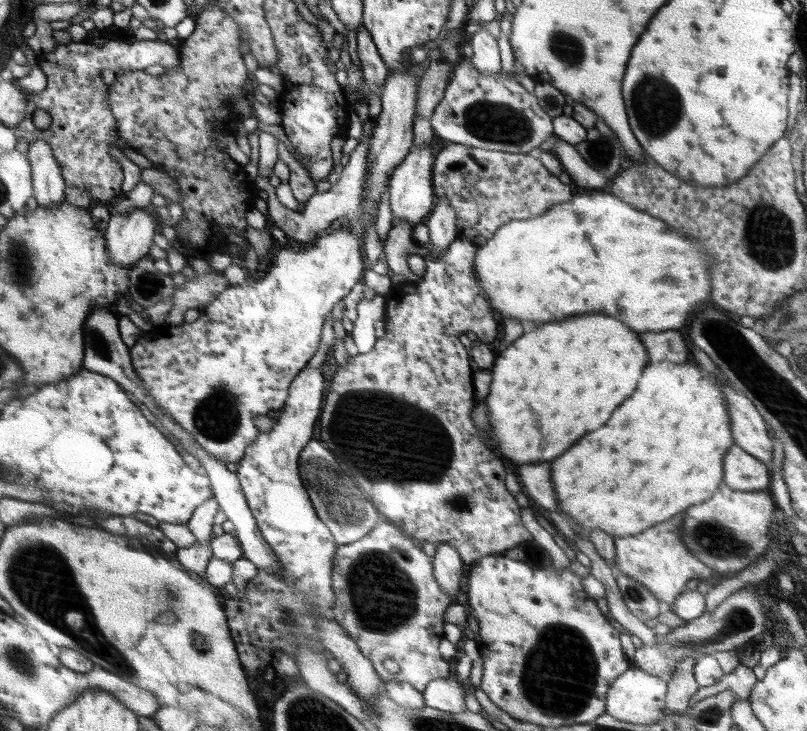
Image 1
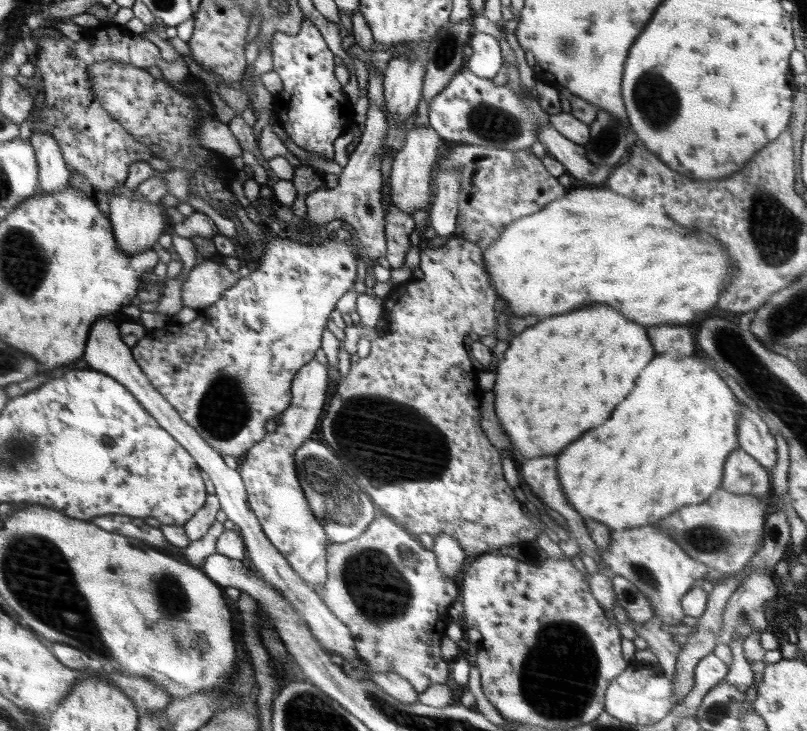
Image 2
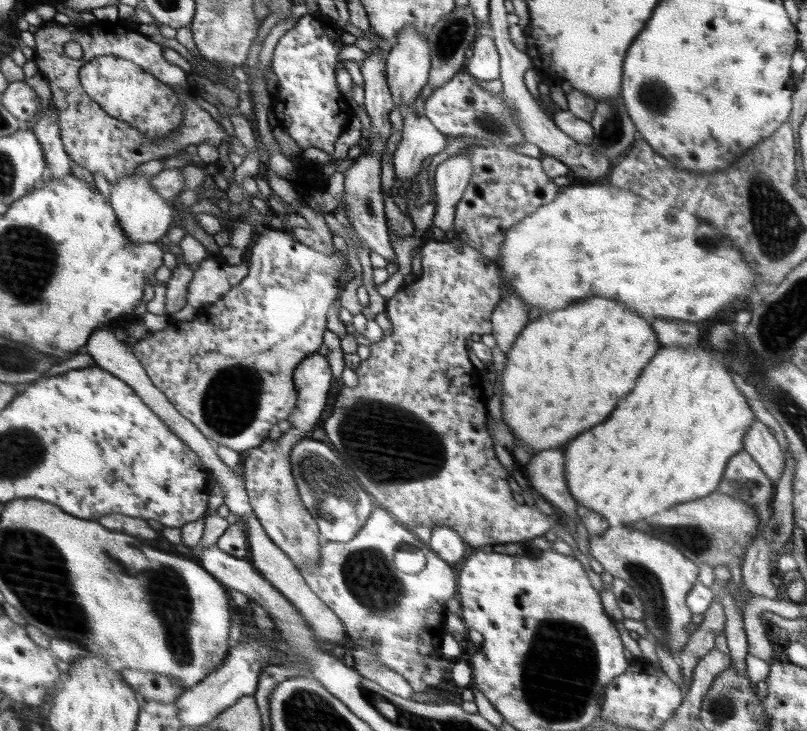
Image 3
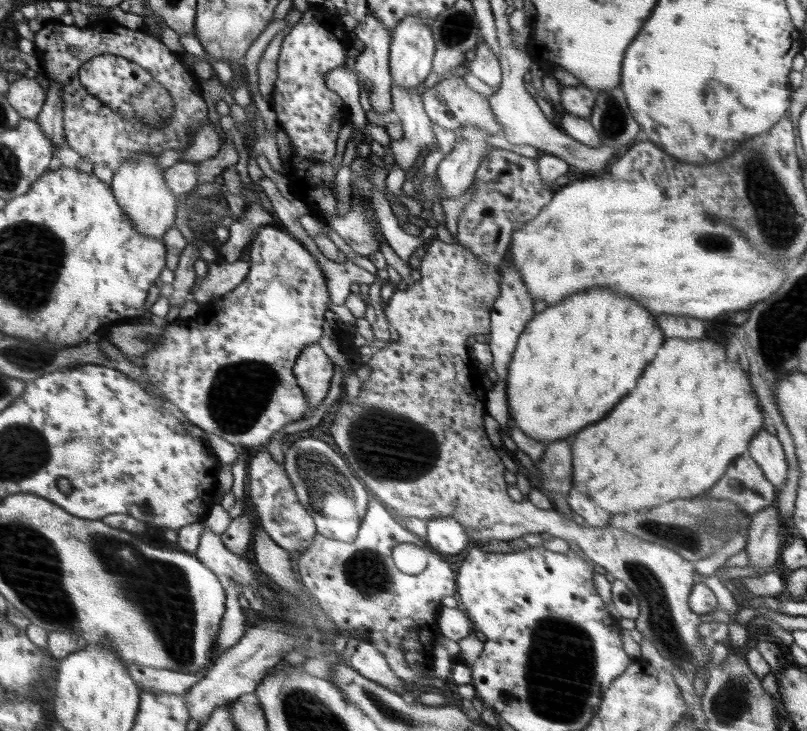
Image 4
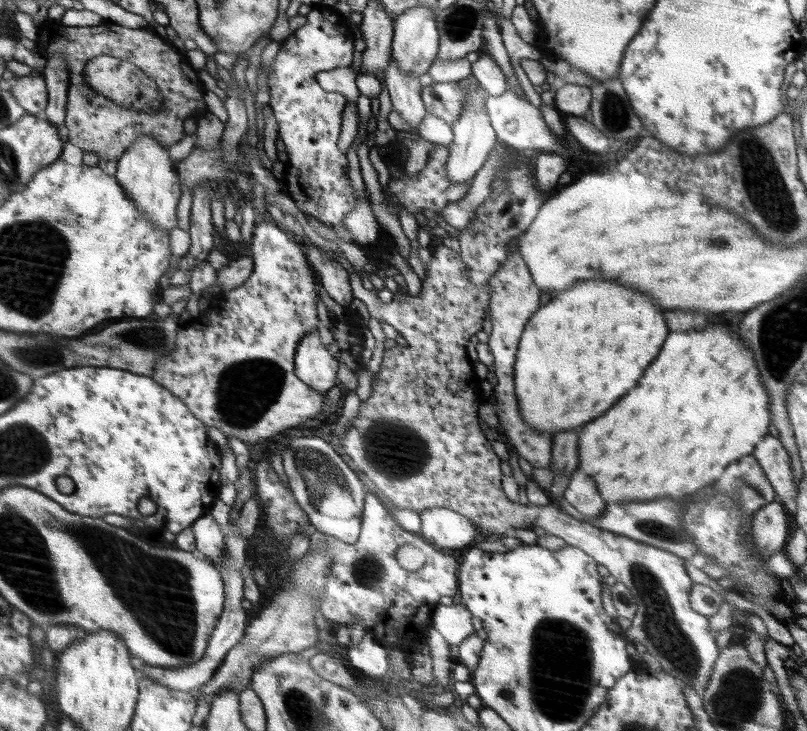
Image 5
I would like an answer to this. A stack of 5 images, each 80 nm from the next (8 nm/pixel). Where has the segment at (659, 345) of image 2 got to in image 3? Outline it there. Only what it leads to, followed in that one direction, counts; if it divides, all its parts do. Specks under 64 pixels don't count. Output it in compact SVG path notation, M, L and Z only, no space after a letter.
M656 320L652 324L652 330L656 332L660 346L670 346L670 344L696 346L700 340L700 330L698 330L698 324L694 324L694 322Z

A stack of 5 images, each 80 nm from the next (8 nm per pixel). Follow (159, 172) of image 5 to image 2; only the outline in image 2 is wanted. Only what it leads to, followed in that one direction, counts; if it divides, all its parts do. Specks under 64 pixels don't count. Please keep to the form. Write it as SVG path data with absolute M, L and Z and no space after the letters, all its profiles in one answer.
M126 187L118 193L114 193L110 197L109 203L114 235L124 254L138 254L156 244L156 240L164 232L164 224L166 224L164 208L160 204L150 204L146 198L143 198L140 191L129 190Z

